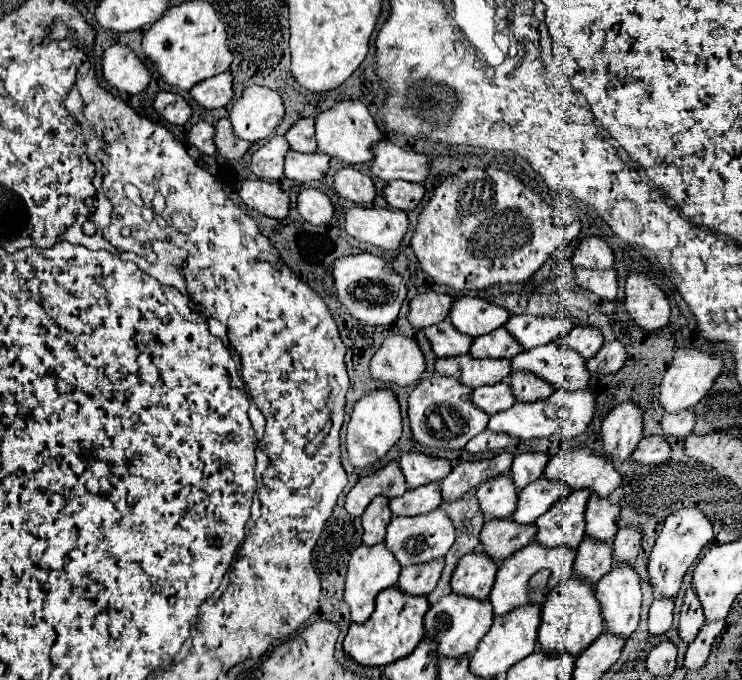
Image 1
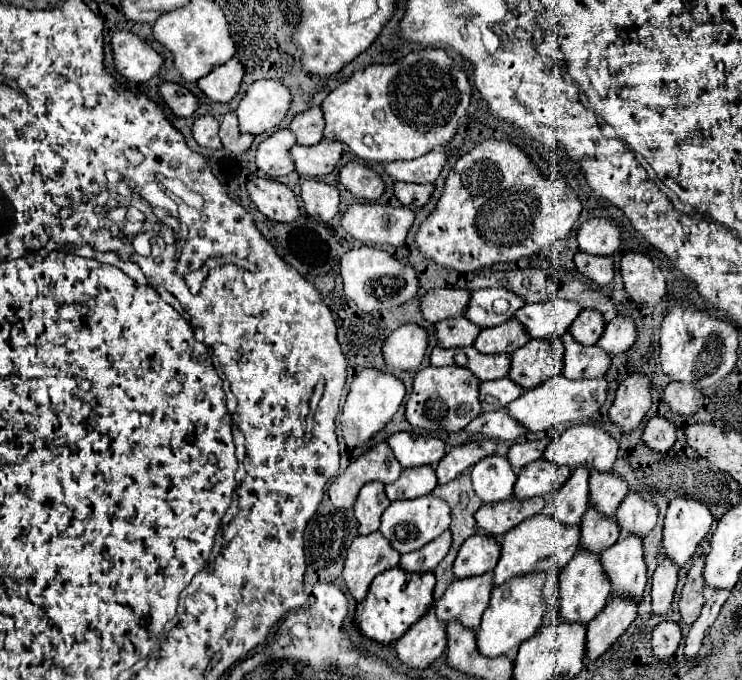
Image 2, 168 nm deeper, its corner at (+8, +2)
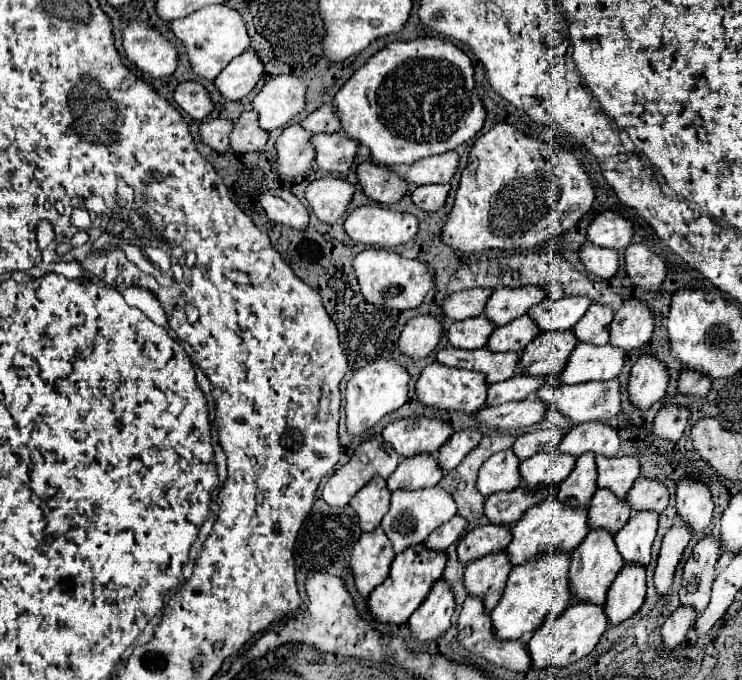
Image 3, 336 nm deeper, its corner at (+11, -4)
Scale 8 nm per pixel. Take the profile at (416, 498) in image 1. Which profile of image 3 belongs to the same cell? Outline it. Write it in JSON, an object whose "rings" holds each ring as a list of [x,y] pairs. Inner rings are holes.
{"rings":[[[424,452],[422,456],[410,456],[408,460],[402,460],[398,468],[388,476],[388,488],[394,492],[398,488],[426,488],[436,486],[442,480],[442,472],[436,464],[436,456],[428,456]]]}

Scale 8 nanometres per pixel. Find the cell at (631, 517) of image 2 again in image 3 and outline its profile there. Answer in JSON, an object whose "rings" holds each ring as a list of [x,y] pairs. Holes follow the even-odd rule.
{"rings":[[[640,476],[628,492],[628,504],[632,506],[632,510],[654,510],[660,514],[668,506],[668,500],[670,494],[666,486],[646,476]]]}

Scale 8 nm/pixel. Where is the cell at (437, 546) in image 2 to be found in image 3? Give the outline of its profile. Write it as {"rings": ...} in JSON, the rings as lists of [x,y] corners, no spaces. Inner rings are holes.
{"rings":[[[456,514],[452,520],[448,520],[448,524],[442,524],[440,528],[436,528],[436,532],[428,536],[424,546],[430,550],[446,550],[450,544],[454,544],[462,536],[466,528],[468,528],[468,520]]]}

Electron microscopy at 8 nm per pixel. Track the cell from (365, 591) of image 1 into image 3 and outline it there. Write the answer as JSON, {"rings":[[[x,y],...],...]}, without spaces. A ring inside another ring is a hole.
{"rings":[[[378,526],[372,532],[364,532],[352,548],[352,572],[356,578],[356,588],[360,594],[370,594],[382,580],[390,574],[390,564],[394,560],[394,550]]]}

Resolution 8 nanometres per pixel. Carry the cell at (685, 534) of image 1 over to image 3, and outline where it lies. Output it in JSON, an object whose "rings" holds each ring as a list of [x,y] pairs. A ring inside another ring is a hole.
{"rings":[[[682,478],[678,482],[676,508],[678,508],[678,518],[684,524],[688,524],[692,532],[700,534],[704,528],[708,528],[712,520],[714,502],[712,502],[710,486],[700,480]]]}

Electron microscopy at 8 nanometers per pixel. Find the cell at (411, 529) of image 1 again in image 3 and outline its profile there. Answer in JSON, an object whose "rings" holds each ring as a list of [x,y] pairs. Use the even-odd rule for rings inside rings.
{"rings":[[[440,484],[432,488],[418,488],[418,490],[408,490],[400,488],[400,492],[392,492],[390,498],[390,510],[382,520],[382,528],[386,536],[392,540],[392,546],[396,552],[402,552],[404,548],[412,544],[424,542],[430,532],[434,532],[440,524],[448,522],[456,514],[456,502],[452,500],[450,492],[444,492]]]}

